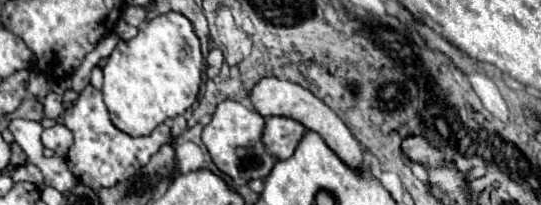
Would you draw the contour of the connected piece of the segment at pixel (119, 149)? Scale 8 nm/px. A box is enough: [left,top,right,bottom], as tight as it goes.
[62,85,172,189]

